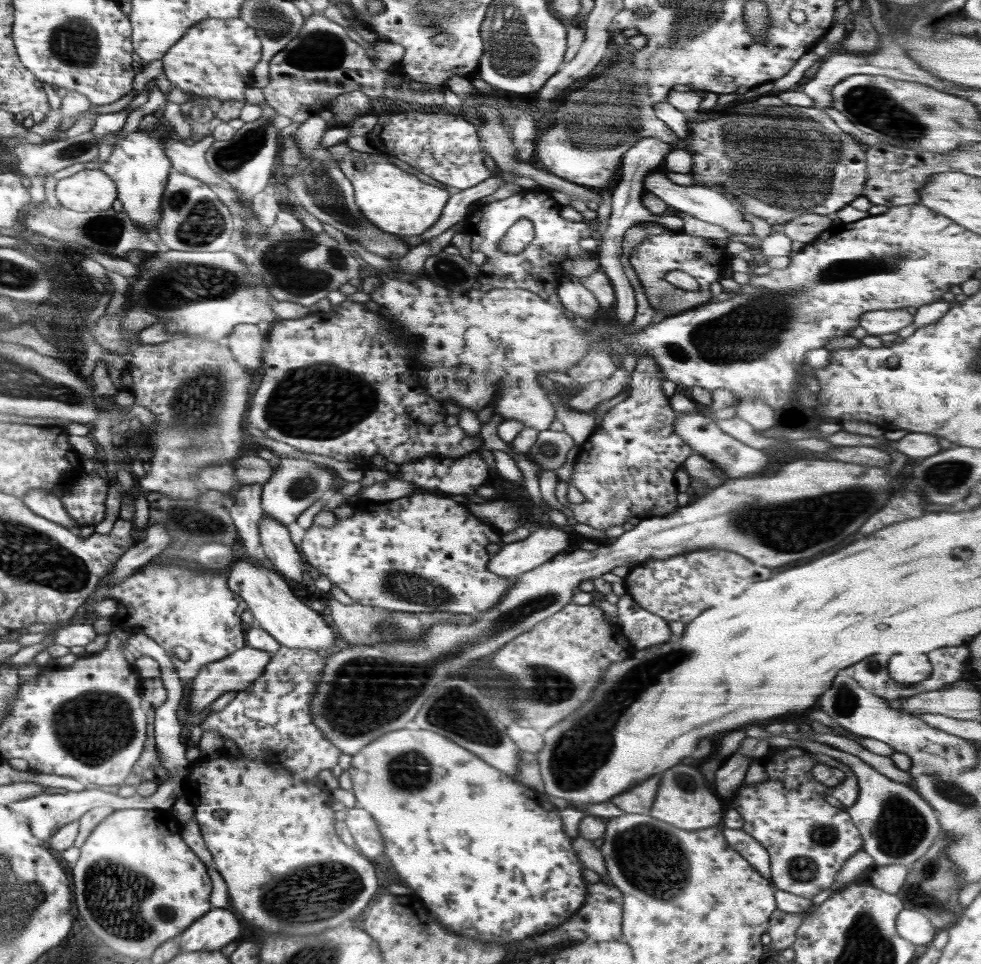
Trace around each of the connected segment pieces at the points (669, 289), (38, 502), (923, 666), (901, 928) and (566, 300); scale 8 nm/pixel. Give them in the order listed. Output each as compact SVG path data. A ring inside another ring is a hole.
M678 229L662 235L646 236L640 244L631 248L629 261L638 280L644 288L644 294L648 298L650 306L655 310L656 316L652 322L657 323L661 319L694 309L708 300L713 300L710 293L710 284L720 278L720 272L726 268L725 262L733 258L727 253L722 256L714 252L715 246L709 244L705 238L688 235ZM673 270L681 270L688 273L699 283L700 289L696 291L683 290L665 280L666 273Z
M32 489L21 499L34 514L70 528L70 530L80 531L80 526L77 526L77 522L72 520L72 517L64 510L61 500L54 494L42 489Z
M920 654L916 658L892 656L888 672L890 672L890 679L896 680L900 684L916 684L930 676L932 666L930 666L926 654Z
M903 908L896 919L896 930L898 936L904 940L918 945L929 945L935 937L938 929L924 916L914 910Z
M564 276L562 278L562 284L558 285L558 296L560 296L560 302L569 311L572 311L575 315L579 314L582 318L592 318L599 310L599 302L597 298L589 291L576 276Z

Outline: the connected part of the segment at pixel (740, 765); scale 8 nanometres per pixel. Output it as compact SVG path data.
M736 752L732 755L732 758L728 760L728 764L720 766L720 770L715 774L716 791L717 796L723 798L733 798L736 788L741 786L741 783L745 779L746 771L750 766L750 758L744 758L742 753Z

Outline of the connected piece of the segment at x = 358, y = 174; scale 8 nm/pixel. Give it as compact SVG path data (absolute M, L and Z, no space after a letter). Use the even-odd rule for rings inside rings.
M345 140L328 148L328 152L340 162L340 171L353 186L358 209L374 226L390 234L418 236L438 222L451 196L446 189L422 182L383 156L362 154L349 145Z

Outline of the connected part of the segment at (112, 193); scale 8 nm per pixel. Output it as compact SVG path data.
M92 167L57 181L58 203L75 212L108 211L117 199L118 188L106 173Z

